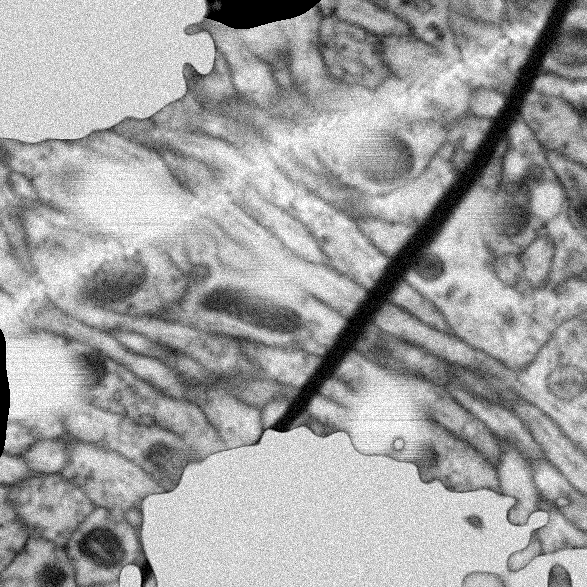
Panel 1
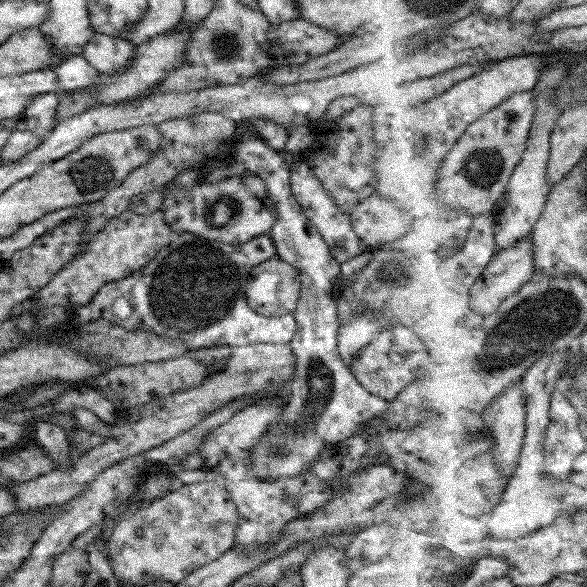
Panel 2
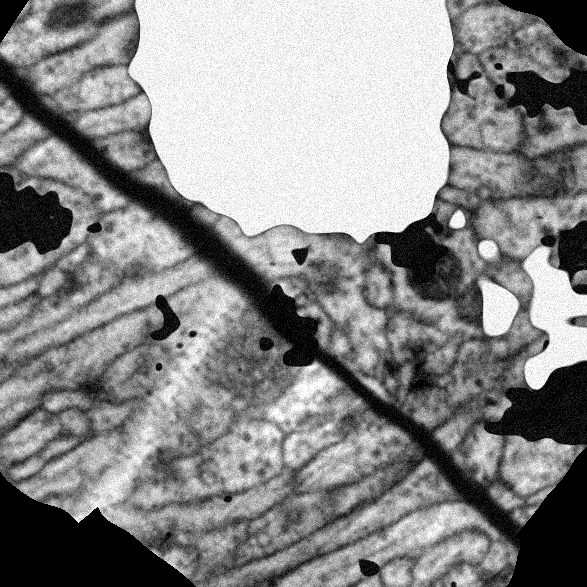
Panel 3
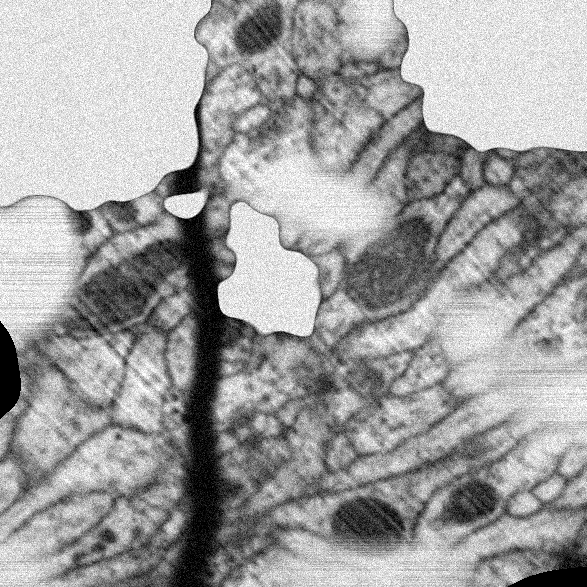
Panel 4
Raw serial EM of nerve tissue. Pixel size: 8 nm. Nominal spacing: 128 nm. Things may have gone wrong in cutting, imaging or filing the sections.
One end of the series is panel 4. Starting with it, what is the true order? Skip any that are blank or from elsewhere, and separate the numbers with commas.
4, 3, 2, 1

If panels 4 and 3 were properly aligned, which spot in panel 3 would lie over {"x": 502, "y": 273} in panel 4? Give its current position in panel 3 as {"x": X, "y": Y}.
{"x": 188, "y": 465}

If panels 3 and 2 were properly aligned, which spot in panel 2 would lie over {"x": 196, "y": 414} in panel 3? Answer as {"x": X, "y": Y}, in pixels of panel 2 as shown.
{"x": 122, "y": 304}

